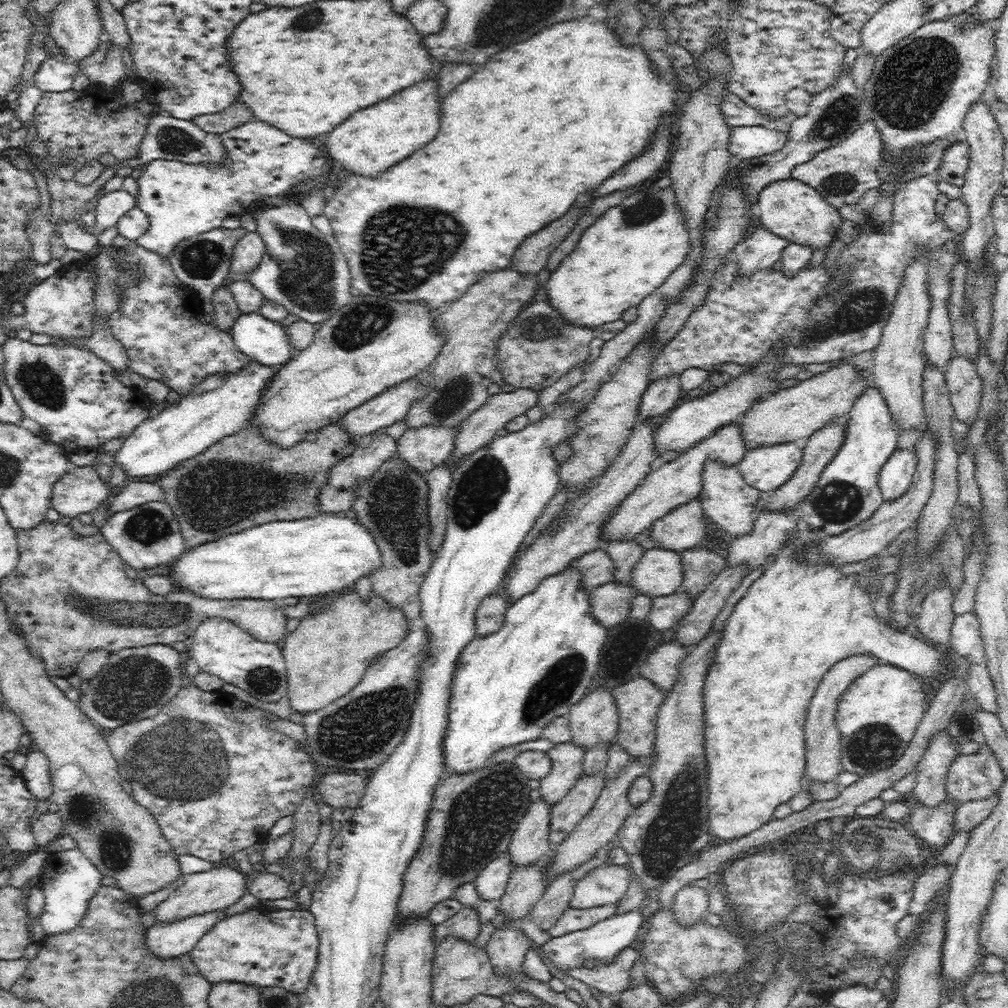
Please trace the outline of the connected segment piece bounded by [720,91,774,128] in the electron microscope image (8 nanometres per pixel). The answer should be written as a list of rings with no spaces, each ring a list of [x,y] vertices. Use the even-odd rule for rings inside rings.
[[[728,91],[720,101],[720,111],[725,122],[734,127],[762,126],[768,128],[774,119],[770,114],[762,114],[758,109],[746,104],[736,94]]]

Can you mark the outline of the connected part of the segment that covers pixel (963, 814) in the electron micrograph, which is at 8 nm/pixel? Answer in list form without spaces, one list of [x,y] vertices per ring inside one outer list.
[[[999,788],[984,800],[968,800],[964,803],[957,803],[954,834],[958,832],[971,832],[981,822],[990,816],[998,800]]]

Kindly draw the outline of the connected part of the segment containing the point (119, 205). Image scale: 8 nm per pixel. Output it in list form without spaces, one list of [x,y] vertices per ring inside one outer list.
[[[123,190],[108,192],[97,201],[96,221],[91,232],[95,235],[104,232],[106,228],[115,226],[123,214],[126,214],[132,207],[136,207],[135,198]]]

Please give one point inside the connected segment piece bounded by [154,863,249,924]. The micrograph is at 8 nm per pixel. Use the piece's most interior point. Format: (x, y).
(216, 889)

